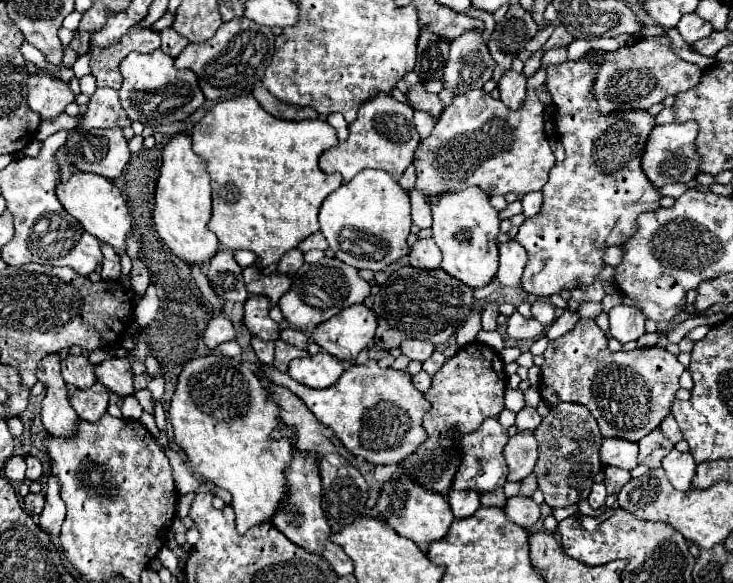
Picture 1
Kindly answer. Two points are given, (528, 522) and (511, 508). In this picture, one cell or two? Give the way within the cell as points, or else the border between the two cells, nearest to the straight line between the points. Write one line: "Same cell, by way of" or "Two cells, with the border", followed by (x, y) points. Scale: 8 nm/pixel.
Same cell, by way of (520, 517)

